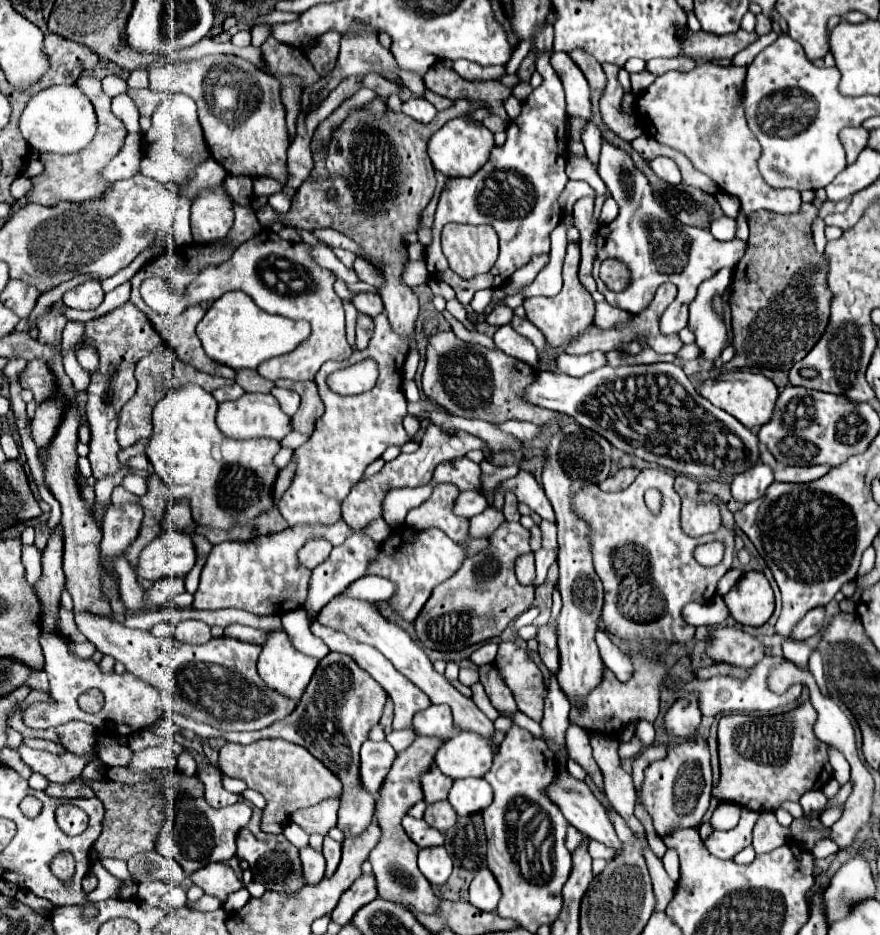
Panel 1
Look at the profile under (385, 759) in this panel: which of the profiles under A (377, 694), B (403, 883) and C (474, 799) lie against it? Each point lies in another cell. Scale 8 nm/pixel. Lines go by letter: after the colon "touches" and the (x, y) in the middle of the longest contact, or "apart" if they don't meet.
A: touches (358, 773)
B: touches (385, 776)
C: apart

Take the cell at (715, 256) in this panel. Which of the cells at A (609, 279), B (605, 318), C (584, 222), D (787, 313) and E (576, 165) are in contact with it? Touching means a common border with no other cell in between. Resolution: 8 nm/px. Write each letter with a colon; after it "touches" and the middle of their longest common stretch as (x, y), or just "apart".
A: touches (624, 264)
B: touches (619, 308)
C: touches (594, 259)
D: touches (742, 255)
E: touches (602, 180)

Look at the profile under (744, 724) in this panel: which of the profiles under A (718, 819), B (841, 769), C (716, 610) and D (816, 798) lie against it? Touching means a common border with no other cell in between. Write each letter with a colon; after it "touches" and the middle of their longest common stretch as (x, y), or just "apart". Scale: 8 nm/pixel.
A: touches (731, 803)
B: touches (829, 762)
C: apart
D: touches (809, 790)

